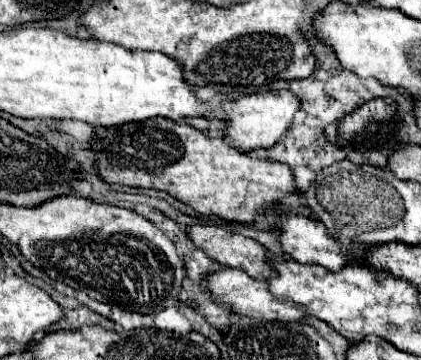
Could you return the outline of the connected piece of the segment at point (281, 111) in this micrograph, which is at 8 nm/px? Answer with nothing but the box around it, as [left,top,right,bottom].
[224,91,302,151]

